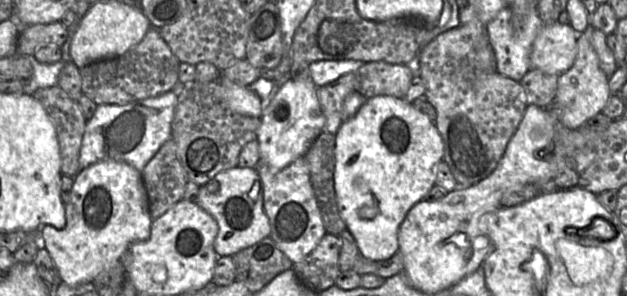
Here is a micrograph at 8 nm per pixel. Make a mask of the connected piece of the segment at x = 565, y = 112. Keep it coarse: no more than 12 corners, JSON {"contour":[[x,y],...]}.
{"contour":[[578,36],[572,67],[559,75],[554,102],[567,129],[586,127],[611,97],[591,43]]}

